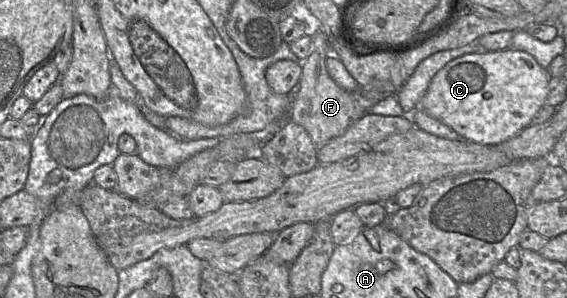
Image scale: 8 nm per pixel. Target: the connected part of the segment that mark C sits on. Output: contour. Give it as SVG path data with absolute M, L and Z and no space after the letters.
M510 47L499 51L465 54L450 61L433 77L425 95L420 100L419 108L429 116L452 128L464 140L472 141L482 145L498 145L512 138L524 128L531 125L534 116L546 104L546 99L549 93L549 80L550 77L547 69L543 68L531 54L525 51L520 51Z

